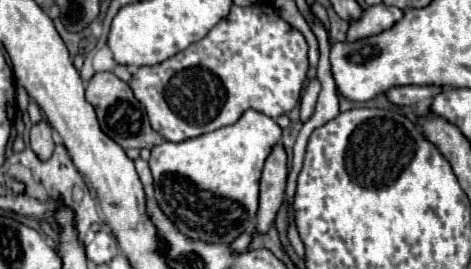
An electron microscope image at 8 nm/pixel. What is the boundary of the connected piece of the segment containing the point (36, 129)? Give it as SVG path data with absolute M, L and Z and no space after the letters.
M47 120L33 124L31 128L31 148L41 160L47 160L53 154L53 128Z

